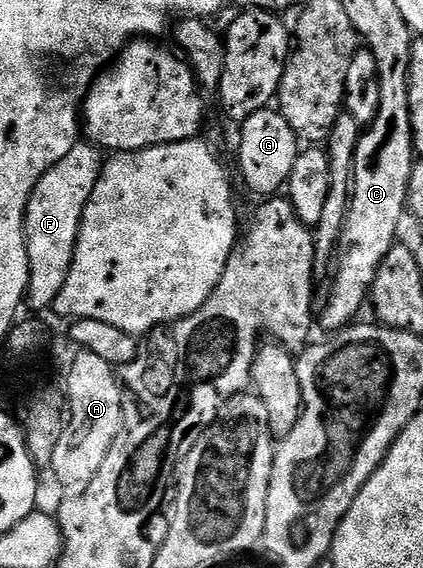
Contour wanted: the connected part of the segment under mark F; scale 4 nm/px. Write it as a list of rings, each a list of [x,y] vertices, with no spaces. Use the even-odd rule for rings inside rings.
[[[77,143],[63,159],[58,159],[42,179],[28,200],[24,234],[30,255],[30,279],[28,280],[27,308],[51,310],[58,291],[70,275],[70,263],[74,259],[74,247],[78,243],[78,231],[86,203],[94,195],[105,158],[101,150],[91,143]],[[101,156],[101,157],[100,157]]]

